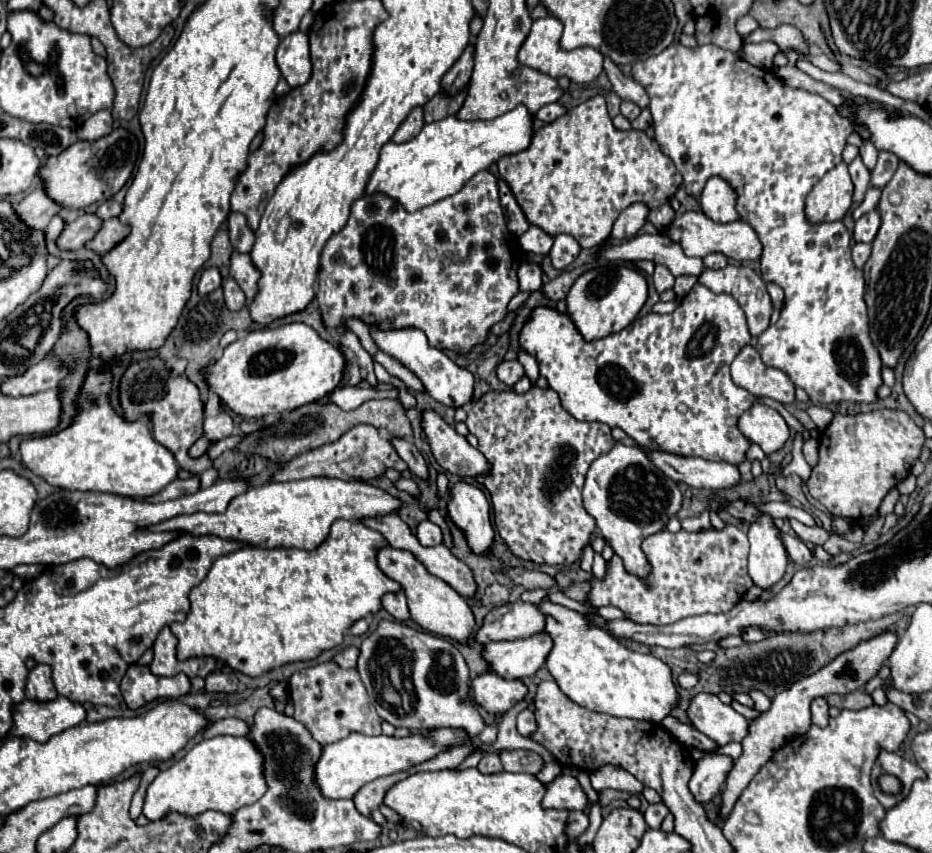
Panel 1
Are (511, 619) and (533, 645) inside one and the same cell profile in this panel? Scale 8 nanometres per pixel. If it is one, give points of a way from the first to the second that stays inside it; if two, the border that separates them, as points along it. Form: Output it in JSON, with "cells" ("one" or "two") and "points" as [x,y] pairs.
{"cells":"two","points":[[484,645],[489,644],[490,642],[518,640],[518,638],[527,638],[528,636],[532,636],[532,634],[537,634],[538,632],[545,631]]}

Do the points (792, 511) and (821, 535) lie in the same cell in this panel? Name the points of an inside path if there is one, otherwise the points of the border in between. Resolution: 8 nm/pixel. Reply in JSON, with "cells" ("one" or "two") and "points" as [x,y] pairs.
{"cells":"two","points":[[790,519],[796,519],[798,520],[798,522],[801,522],[802,524],[805,524],[809,527],[816,527],[818,524]]}

